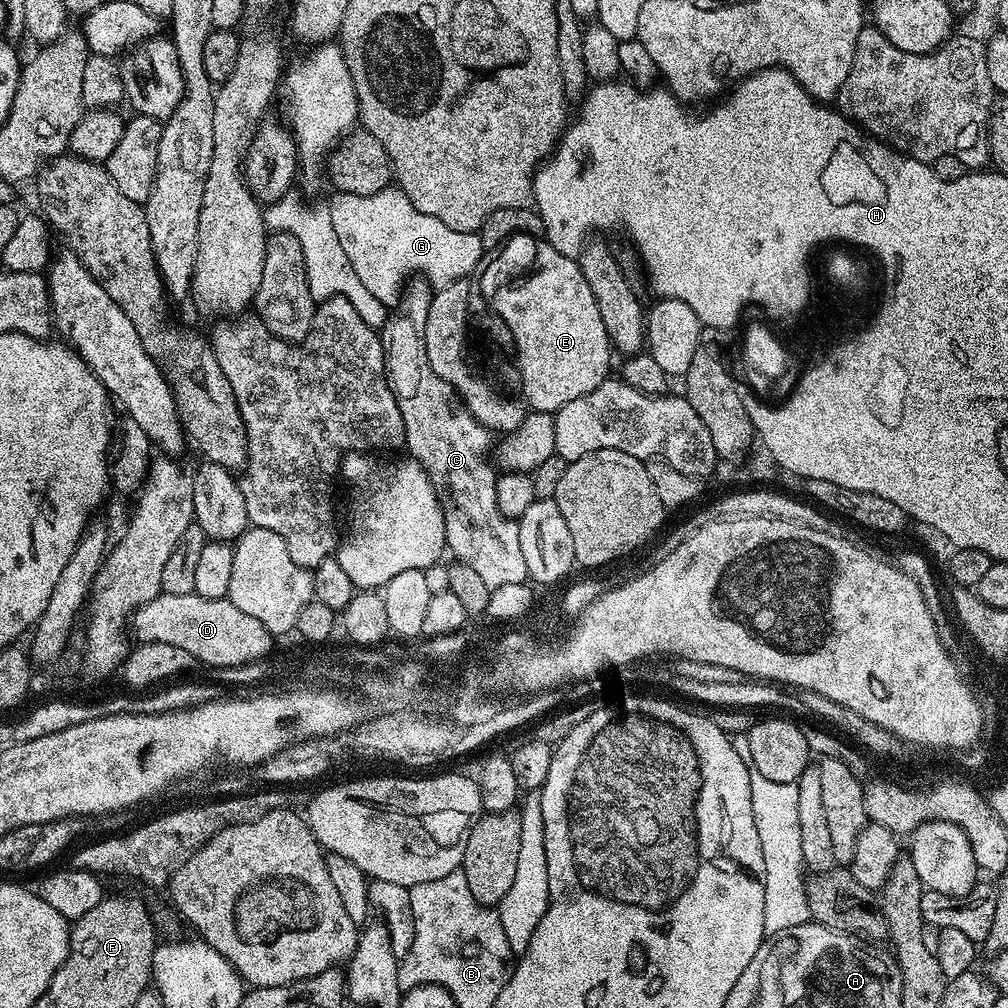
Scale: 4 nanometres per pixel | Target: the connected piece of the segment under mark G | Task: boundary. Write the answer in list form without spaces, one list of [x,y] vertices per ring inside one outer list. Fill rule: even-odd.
[[[389,186],[377,195],[337,193],[333,197],[328,209],[339,246],[366,290],[387,308],[400,303],[409,276],[421,276],[431,287],[444,288],[450,282],[467,279],[485,253],[479,233],[452,230],[433,215],[422,214],[398,188]]]

